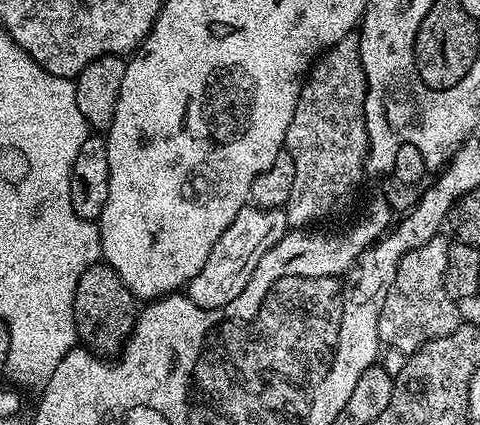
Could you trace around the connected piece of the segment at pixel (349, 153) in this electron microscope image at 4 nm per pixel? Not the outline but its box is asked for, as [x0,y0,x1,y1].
[284,35,368,227]

